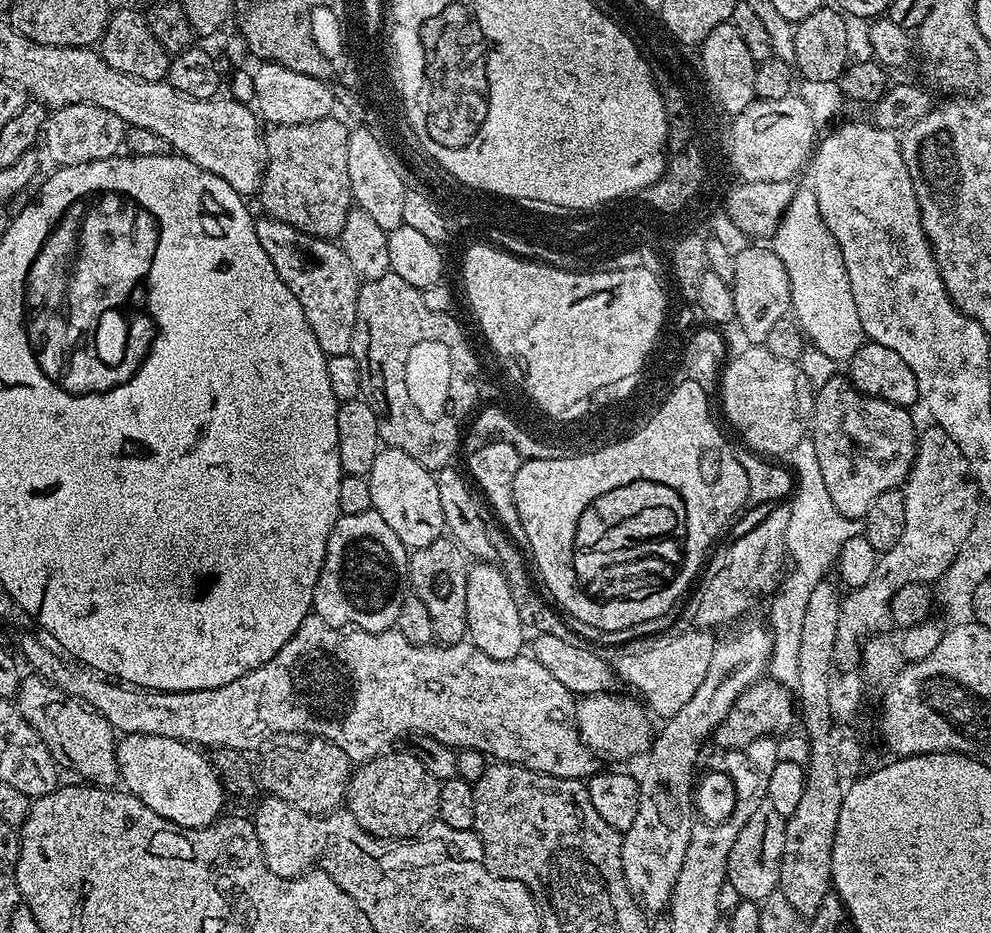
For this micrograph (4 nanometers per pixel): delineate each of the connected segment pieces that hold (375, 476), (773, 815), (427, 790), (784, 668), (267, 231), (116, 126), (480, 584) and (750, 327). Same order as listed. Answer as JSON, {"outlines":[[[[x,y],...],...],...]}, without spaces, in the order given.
{"outlines":[[[[385,447],[374,458],[374,466],[366,477],[372,499],[371,511],[382,514],[382,522],[398,534],[401,545],[409,550],[430,546],[430,542],[445,535],[442,501],[438,498],[436,478],[423,468],[410,454]]],[[[767,798],[757,803],[754,814],[750,814],[746,826],[742,826],[728,859],[728,875],[726,884],[733,888],[741,900],[764,900],[780,887],[780,867],[782,866],[782,850],[786,842],[784,829],[786,818],[770,806]]],[[[392,751],[363,761],[353,771],[346,797],[346,811],[354,814],[363,832],[380,842],[403,842],[419,837],[438,816],[441,781],[432,777],[431,770],[418,757]]],[[[805,438],[789,452],[788,464],[796,479],[796,487],[790,502],[790,523],[786,526],[785,551],[794,564],[794,570],[785,573],[771,595],[768,618],[772,650],[768,660],[768,674],[771,679],[784,685],[789,691],[797,691],[800,682],[799,649],[801,633],[806,614],[806,605],[812,589],[825,579],[825,574],[835,565],[842,546],[861,531],[859,519],[844,517],[838,513],[824,484],[818,465],[816,448],[811,439]]],[[[271,218],[257,219],[256,233],[262,250],[266,250],[270,262],[274,262],[274,270],[278,270],[278,278],[298,298],[298,306],[302,306],[302,314],[306,314],[306,322],[314,330],[314,338],[318,338],[318,346],[322,346],[325,356],[351,353],[361,281],[350,270],[350,261],[342,254],[339,243],[315,239]]],[[[67,104],[61,108],[51,109],[47,113],[44,121],[44,131],[42,133],[42,148],[48,151],[48,156],[56,166],[78,166],[86,162],[98,162],[111,156],[117,155],[121,151],[124,143],[126,125],[118,118],[118,114],[110,114],[110,110],[102,110],[102,106],[93,104]]],[[[476,562],[464,573],[466,586],[466,622],[468,623],[467,639],[482,654],[490,654],[490,658],[512,660],[521,655],[526,648],[524,635],[526,629],[522,619],[518,618],[517,607],[514,606],[513,595],[507,586],[503,571],[492,562]]],[[[771,247],[744,248],[735,253],[734,278],[732,293],[734,294],[735,323],[740,324],[749,345],[763,345],[770,334],[774,322],[778,318],[789,315],[792,307],[792,291],[790,278],[786,274],[786,266],[782,266],[782,258],[773,252]]]]}

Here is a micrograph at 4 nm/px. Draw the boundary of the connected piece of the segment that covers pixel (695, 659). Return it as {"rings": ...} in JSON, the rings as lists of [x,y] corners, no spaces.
{"rings":[[[708,630],[691,631],[673,631],[655,638],[637,639],[628,650],[632,652],[614,660],[615,675],[621,681],[629,680],[644,695],[643,703],[651,711],[653,708],[660,718],[678,714],[678,710],[682,710],[682,706],[686,706],[686,702],[694,698],[694,692],[698,690],[698,686],[702,686],[702,680],[710,670],[710,660],[714,658],[718,643],[717,637],[712,637],[715,635]]]}

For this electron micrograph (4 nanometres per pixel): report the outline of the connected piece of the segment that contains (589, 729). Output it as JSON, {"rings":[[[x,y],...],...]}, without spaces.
{"rings":[[[611,691],[595,692],[592,696],[581,696],[576,701],[576,725],[582,742],[597,757],[608,760],[628,760],[631,756],[643,757],[651,749],[654,728],[644,717],[643,703],[635,704],[624,696],[612,696]]]}

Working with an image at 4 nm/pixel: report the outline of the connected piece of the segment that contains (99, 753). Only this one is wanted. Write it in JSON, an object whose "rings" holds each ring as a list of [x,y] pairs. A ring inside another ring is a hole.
{"rings":[[[28,674],[20,681],[14,697],[15,711],[46,742],[50,754],[61,769],[76,772],[81,781],[91,782],[101,788],[115,789],[120,780],[120,767],[116,757],[118,736],[106,718],[94,709],[67,696],[43,676]]]}

